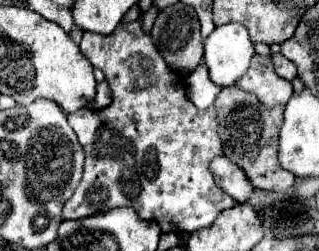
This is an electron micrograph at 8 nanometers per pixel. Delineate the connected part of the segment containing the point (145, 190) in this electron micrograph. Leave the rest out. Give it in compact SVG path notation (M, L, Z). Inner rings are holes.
M142 18L128 24L122 22L112 34L102 36L102 56L88 56L88 60L94 68L104 72L112 90L112 102L102 110L82 108L68 114L68 124L86 152L86 162L84 178L72 198L66 200L62 218L86 218L116 206L132 206L142 220L156 220L162 226L162 232L194 232L210 226L218 212L232 208L236 202L216 186L210 172L210 162L224 156L216 108L210 106L200 110L192 104L182 80L168 68L160 52L154 48L150 32L144 32Z

